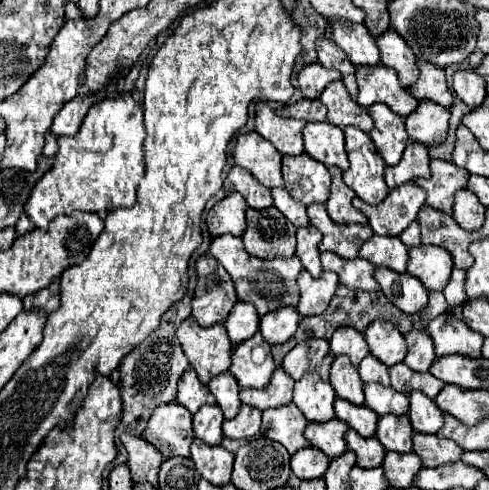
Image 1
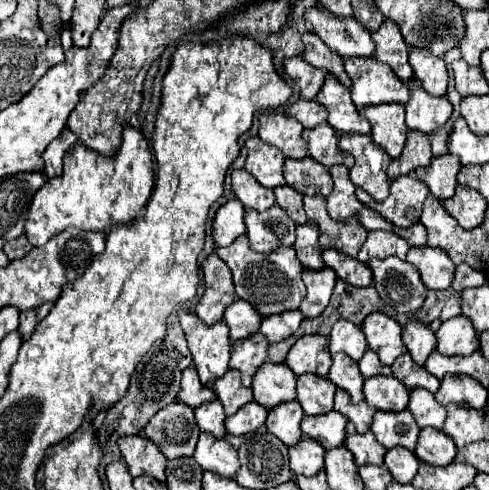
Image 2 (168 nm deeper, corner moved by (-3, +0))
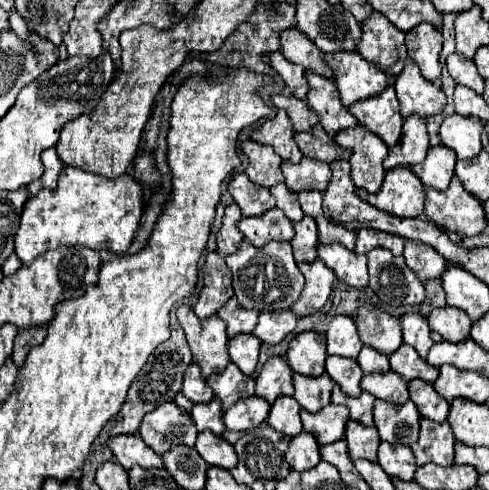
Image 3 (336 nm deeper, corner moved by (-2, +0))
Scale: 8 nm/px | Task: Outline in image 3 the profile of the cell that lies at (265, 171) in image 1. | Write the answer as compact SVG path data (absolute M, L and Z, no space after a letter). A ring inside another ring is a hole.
M253 140L243 142L243 154L249 158L247 166L247 176L251 182L271 188L279 182L283 182L283 172L281 172L281 158L275 154L271 146L257 144Z

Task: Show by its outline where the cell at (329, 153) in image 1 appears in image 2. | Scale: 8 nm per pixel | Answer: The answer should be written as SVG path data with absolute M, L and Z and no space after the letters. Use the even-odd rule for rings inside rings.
M318 124L316 128L304 130L302 136L308 142L308 154L316 162L328 168L334 164L344 164L346 156L338 148L338 134L328 124Z

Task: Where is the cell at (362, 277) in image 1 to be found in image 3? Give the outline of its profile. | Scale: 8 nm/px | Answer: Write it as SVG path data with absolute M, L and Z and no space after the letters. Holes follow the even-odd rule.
M319 244L317 246L319 258L325 262L327 268L335 272L339 280L353 288L365 288L369 274L367 274L367 258L361 254L355 254L353 250L347 250L339 244Z

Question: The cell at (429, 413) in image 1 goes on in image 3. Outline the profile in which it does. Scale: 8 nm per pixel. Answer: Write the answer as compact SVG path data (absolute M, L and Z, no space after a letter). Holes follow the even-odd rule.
M411 380L409 394L423 418L429 418L433 422L445 422L445 418L449 414L449 402L445 398L439 398L433 384L421 382L421 380Z

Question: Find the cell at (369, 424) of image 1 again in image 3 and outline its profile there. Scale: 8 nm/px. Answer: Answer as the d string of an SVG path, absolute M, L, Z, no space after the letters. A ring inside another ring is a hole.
M335 386L331 402L347 406L351 410L351 420L361 422L363 426L373 426L373 402L375 402L375 398L371 394L361 392L361 396L351 398L351 396L343 394L343 390L339 386Z

